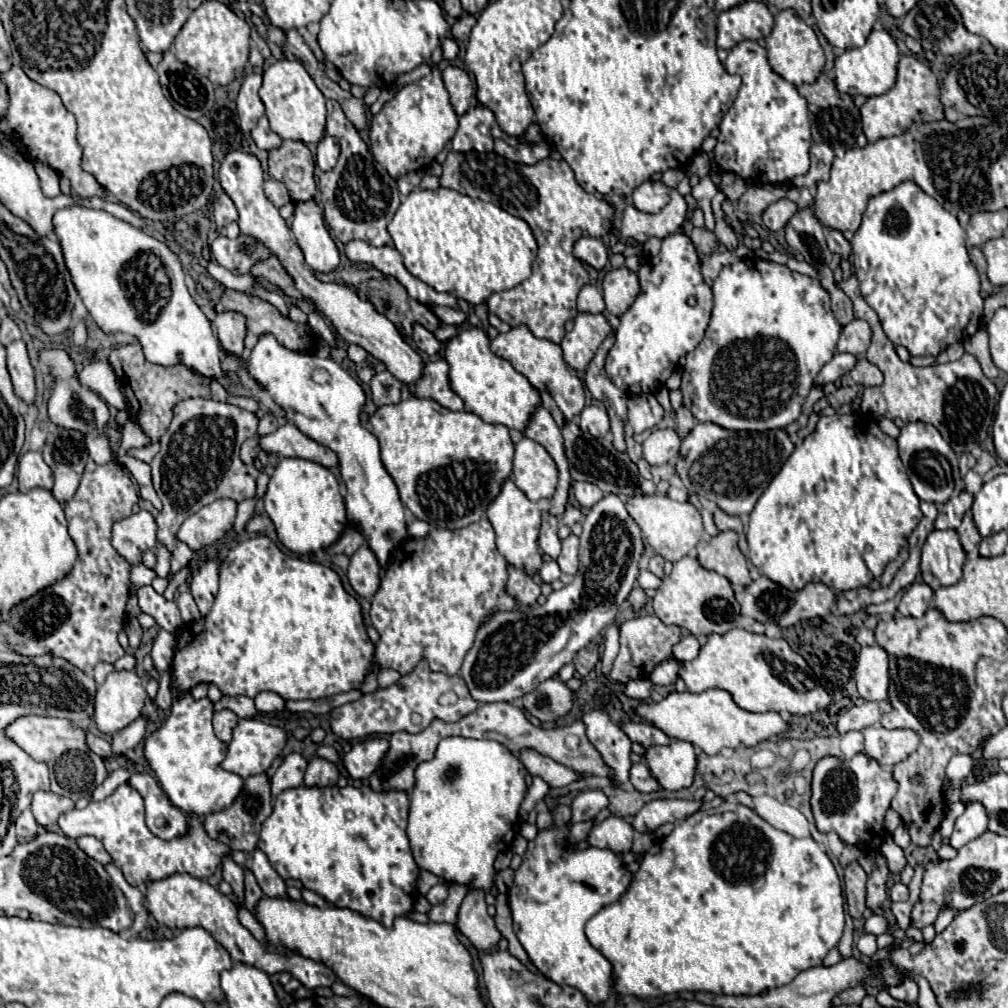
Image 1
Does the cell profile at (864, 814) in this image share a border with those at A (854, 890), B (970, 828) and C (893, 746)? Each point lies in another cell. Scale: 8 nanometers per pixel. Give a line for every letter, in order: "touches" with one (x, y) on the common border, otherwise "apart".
A: touches (865, 891)
B: apart
C: touches (876, 760)

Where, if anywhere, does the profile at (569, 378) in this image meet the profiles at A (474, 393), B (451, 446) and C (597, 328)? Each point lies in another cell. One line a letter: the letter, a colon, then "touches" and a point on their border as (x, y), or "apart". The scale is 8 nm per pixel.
A: touches (512, 366)
B: apart
C: touches (564, 359)

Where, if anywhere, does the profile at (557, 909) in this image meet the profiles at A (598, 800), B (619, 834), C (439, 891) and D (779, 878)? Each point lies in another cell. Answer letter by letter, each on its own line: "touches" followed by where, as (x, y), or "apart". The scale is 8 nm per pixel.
A: touches (571, 814)
B: touches (608, 849)
C: apart
D: touches (593, 945)

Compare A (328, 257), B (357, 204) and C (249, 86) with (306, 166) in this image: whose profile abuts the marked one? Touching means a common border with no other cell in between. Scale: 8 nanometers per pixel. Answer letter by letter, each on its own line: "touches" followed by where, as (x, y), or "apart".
A: touches (304, 201)
B: touches (317, 184)
C: apart

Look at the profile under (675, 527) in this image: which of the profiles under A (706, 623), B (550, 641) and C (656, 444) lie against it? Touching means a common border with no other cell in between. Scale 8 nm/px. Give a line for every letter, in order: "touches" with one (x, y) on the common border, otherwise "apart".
A: touches (681, 557)
B: touches (635, 522)
C: apart

